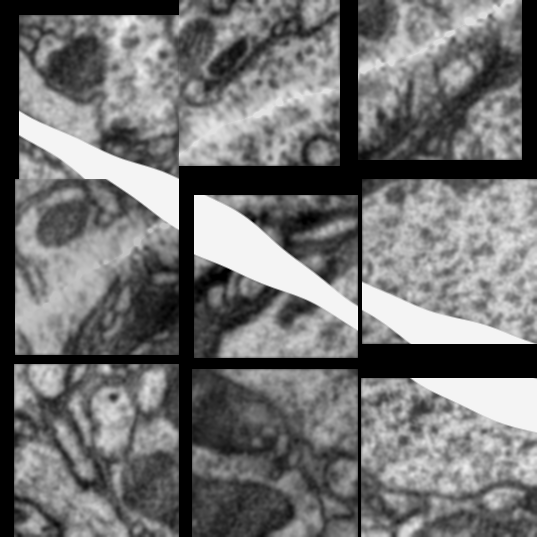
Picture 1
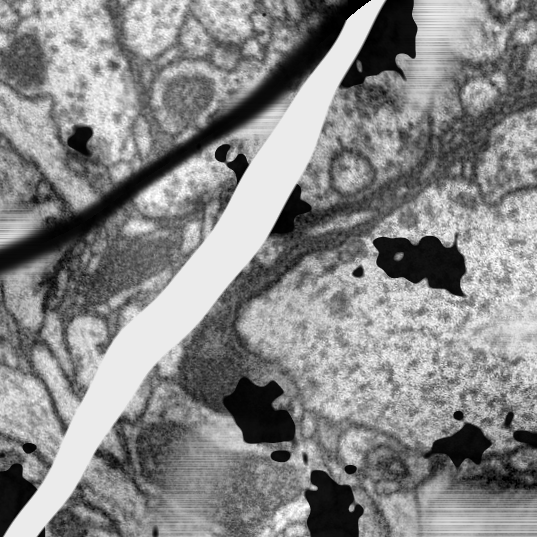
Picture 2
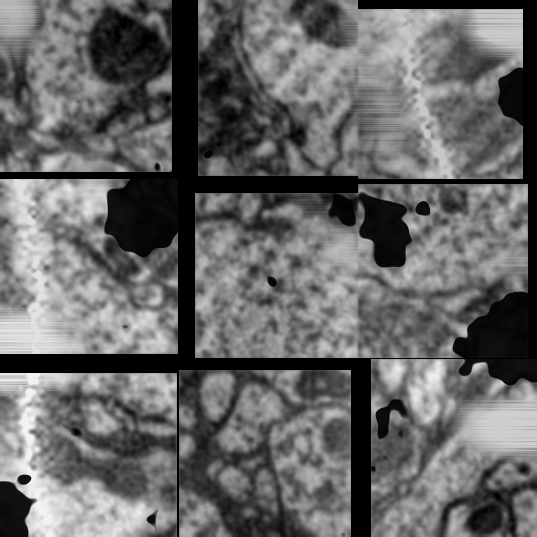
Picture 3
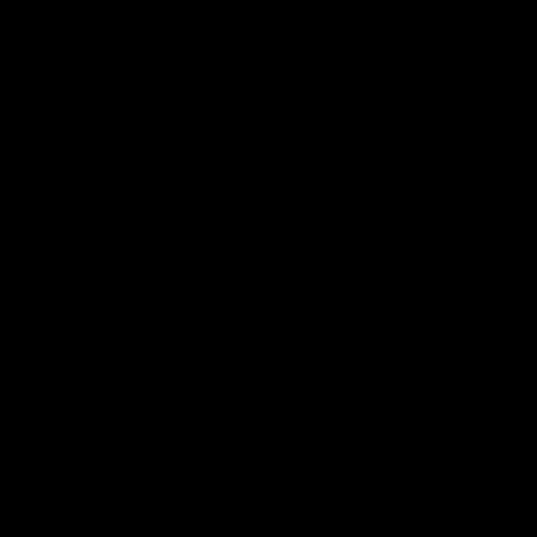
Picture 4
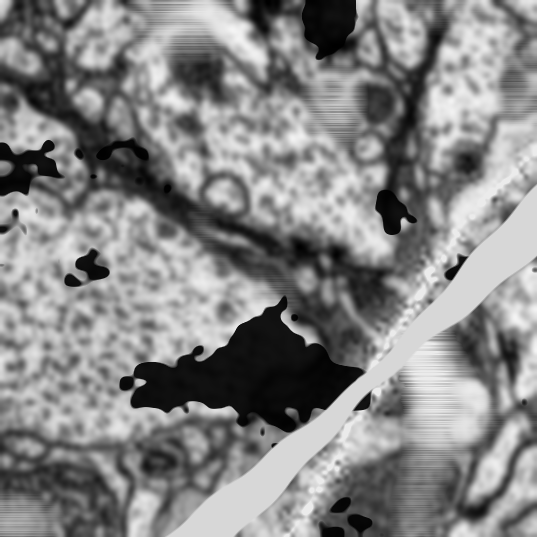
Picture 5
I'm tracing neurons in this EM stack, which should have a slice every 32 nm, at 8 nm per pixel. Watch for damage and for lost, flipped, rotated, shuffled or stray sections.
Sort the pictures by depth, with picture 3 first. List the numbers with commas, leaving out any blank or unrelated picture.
3, 1, 2, 5

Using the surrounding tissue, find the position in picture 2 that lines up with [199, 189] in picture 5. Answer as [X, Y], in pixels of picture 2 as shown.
[377, 168]

